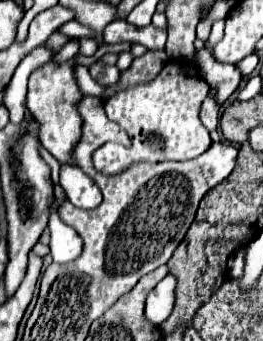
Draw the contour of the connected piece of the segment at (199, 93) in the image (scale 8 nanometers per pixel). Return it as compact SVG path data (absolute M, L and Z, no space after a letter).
M169 59L165 63L165 67L161 69L161 73L155 77L155 81L151 81L147 85L129 87L129 89L117 93L117 95L113 95L111 99L107 99L105 101L107 117L111 121L119 123L119 127L123 131L127 131L127 135L131 137L131 143L123 145L123 143L117 143L117 141L109 141L109 143L102 145L92 156L95 169L103 175L119 175L135 163L143 163L143 161L149 161L149 163L185 161L185 159L195 159L197 155L205 153L205 149L209 149L209 145L211 145L211 137L209 137L209 131L205 129L205 125L199 119L199 111L201 111L201 105L203 105L207 93L209 93L209 85L199 75L195 65Z

